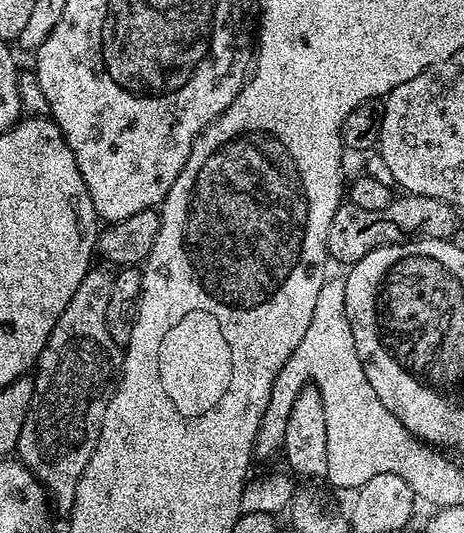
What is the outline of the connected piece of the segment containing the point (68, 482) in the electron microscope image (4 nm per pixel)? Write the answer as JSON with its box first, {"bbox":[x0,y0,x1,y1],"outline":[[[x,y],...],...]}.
{"bbox":[16,266,123,514],"outline":[[[94,266],[84,274],[76,294],[72,294],[72,302],[64,306],[64,314],[56,318],[56,326],[48,334],[48,342],[32,372],[34,393],[16,449],[17,459],[39,480],[53,507],[62,514],[74,507],[76,486],[84,466],[88,466],[88,458],[92,458],[92,450],[96,450],[104,410],[108,410],[110,395],[122,370],[123,349],[112,342],[106,325],[114,272],[102,268]]]}

